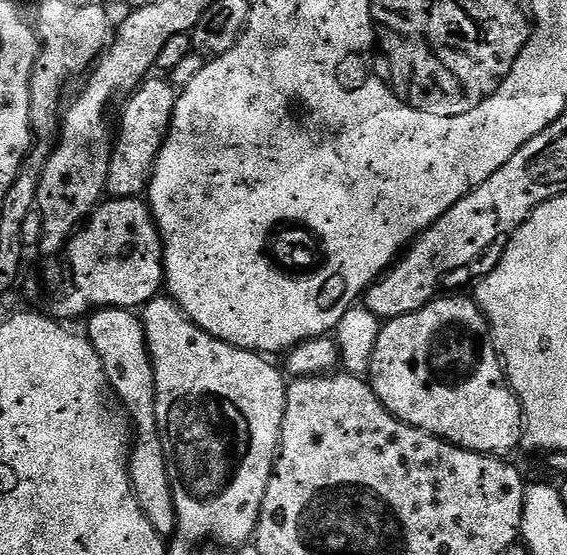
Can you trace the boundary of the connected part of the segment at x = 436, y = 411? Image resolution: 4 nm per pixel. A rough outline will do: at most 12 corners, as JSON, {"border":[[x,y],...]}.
{"border":[[472,296],[386,320],[389,413],[504,458],[521,404]]}

